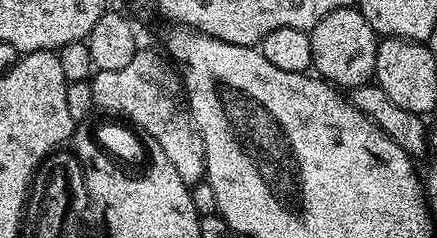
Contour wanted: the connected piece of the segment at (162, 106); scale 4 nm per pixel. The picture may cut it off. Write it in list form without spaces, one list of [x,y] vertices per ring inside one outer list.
[[[142,48],[136,56],[132,56],[132,61],[125,68],[116,68],[116,72],[97,71],[89,81],[92,100],[99,111],[107,110],[115,114],[115,119],[125,120],[150,142],[160,144],[160,148],[164,148],[164,156],[168,156],[176,172],[180,172],[180,180],[184,180],[188,187],[195,186],[205,179],[206,153],[190,117],[190,108],[186,105],[186,87],[182,84],[182,75],[159,54]]]

